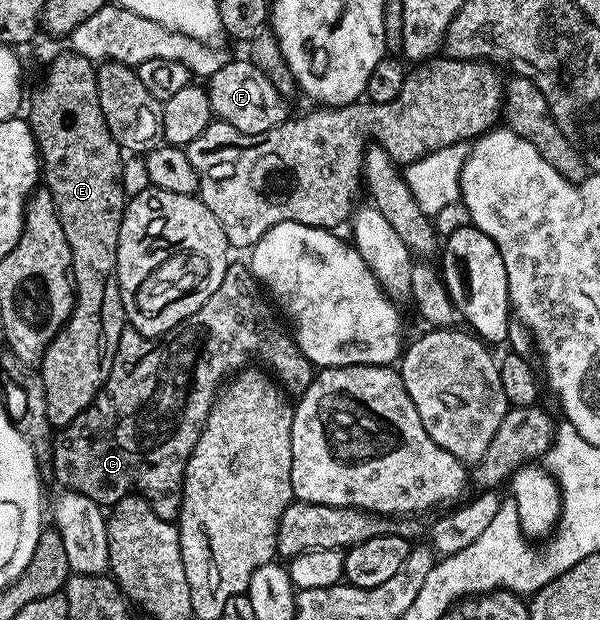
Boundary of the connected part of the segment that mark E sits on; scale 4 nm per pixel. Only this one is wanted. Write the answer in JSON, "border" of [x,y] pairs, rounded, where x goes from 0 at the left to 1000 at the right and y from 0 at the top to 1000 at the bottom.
{"border":[[[108,84],[78,108],[77,126],[72,127],[57,165],[52,169],[48,165],[47,169],[50,208],[63,227],[67,260],[73,268],[73,298],[83,306],[93,327],[100,366],[107,366],[107,385],[113,385],[113,398],[120,405],[117,431],[123,455],[123,500],[117,505],[117,516],[93,540],[67,584],[80,650],[80,676],[90,689],[117,685],[127,669],[155,653],[158,637],[170,629],[170,619],[187,598],[200,540],[213,524],[193,452],[197,381],[203,344],[213,323],[203,300],[207,247],[187,224],[173,185],[167,179],[163,115],[158,100],[127,84]]]}

